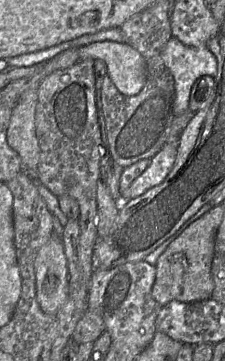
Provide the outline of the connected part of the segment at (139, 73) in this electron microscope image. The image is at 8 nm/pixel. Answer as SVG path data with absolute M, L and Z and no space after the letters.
M96 42L77 48L80 61L102 60L107 74L117 89L126 96L140 93L146 82L146 62L143 56L127 43Z

